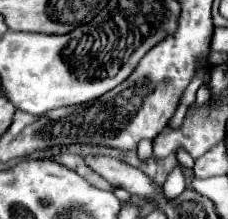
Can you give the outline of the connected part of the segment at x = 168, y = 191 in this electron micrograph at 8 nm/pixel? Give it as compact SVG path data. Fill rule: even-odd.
M181 165L179 167L175 167L173 171L171 171L171 175L167 177L167 181L165 181L165 185L163 185L163 193L165 193L165 197L169 199L169 201L173 201L175 197L179 197L183 191L185 191L185 177L183 177L183 171L181 171Z

